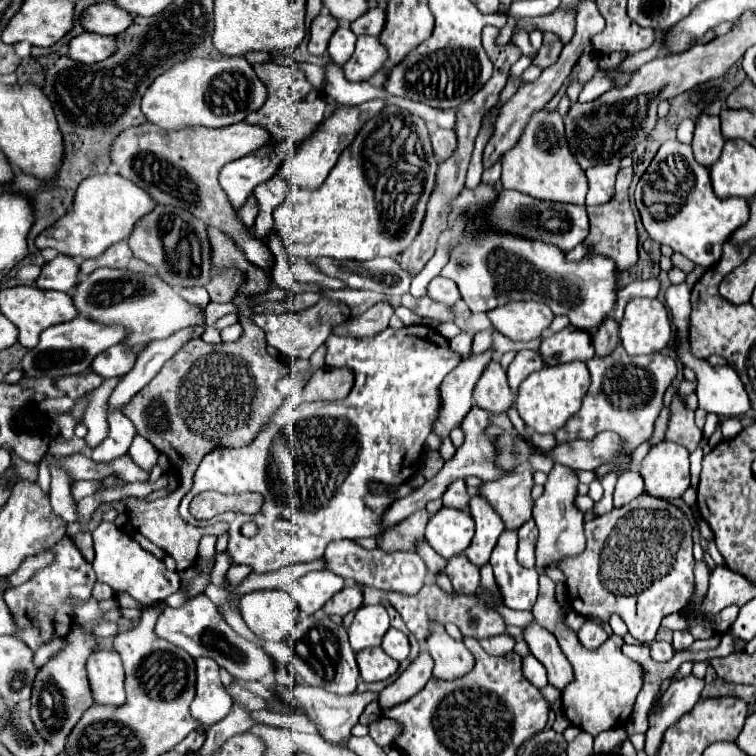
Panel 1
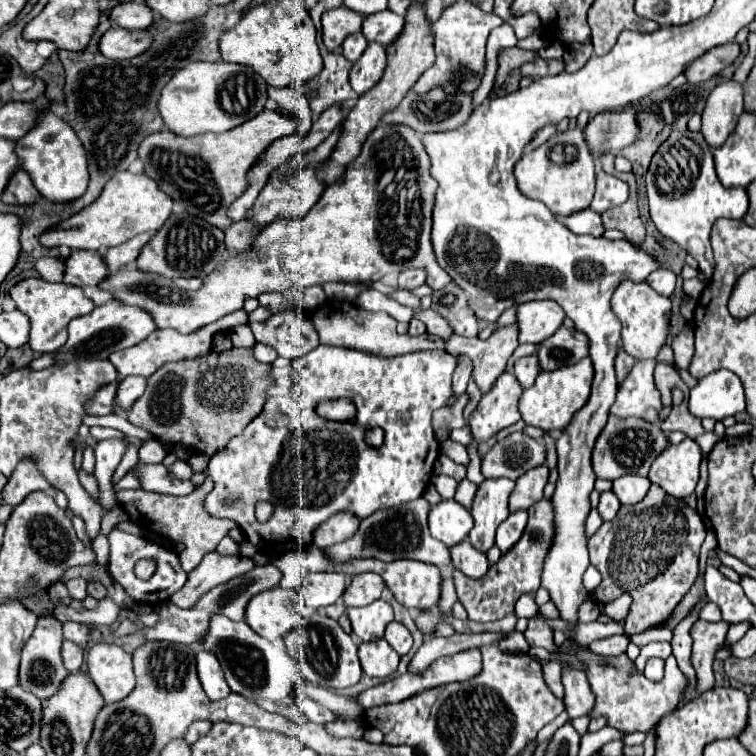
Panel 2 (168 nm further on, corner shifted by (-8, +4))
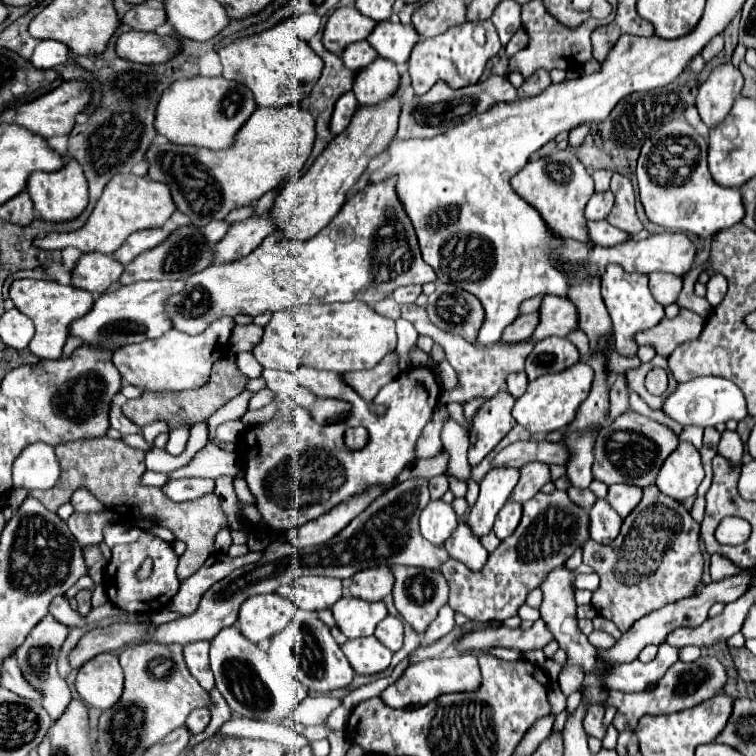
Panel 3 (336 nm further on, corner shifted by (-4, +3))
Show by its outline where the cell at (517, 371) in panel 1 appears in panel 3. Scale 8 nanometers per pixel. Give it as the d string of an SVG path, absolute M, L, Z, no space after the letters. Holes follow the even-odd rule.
M524 371L508 375L508 391L510 391L516 399L518 399L520 395L524 395L526 387L528 387L528 377L526 377Z

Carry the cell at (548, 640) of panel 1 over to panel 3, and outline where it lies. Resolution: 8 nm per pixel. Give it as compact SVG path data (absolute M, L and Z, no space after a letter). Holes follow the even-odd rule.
M588 705L588 713L584 717L584 729L588 735L594 735L598 739L604 737L606 727L602 725L602 717L604 717L604 707L602 705Z

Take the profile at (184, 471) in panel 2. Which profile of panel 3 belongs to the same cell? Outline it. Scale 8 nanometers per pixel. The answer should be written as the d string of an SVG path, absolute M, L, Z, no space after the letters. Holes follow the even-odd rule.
M208 443L188 465L182 469L176 469L169 474L170 479L182 479L182 477L208 477L218 479L222 475L234 477L238 473L236 467L236 453L226 453L214 443Z

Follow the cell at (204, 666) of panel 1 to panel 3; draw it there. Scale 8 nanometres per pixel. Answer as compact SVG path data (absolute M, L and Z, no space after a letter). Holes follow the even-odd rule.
M208 641L190 643L190 645L184 647L184 661L186 661L190 673L194 675L194 679L206 691L212 691L216 685L214 685L214 677L212 677L212 669L210 669L208 651L210 651L210 643Z

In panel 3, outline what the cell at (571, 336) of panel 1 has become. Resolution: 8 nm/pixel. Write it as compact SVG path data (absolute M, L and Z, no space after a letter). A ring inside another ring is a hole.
M546 337L538 341L526 359L526 375L530 381L568 369L580 361L580 353L574 343L564 337Z

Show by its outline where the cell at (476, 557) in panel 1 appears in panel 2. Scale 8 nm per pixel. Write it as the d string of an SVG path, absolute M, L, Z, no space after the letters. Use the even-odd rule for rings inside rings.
M494 478L484 480L478 486L474 504L470 514L474 518L474 528L468 534L474 548L480 552L488 552L494 546L496 528L500 522L508 518L508 496L514 490L514 482L510 478Z

